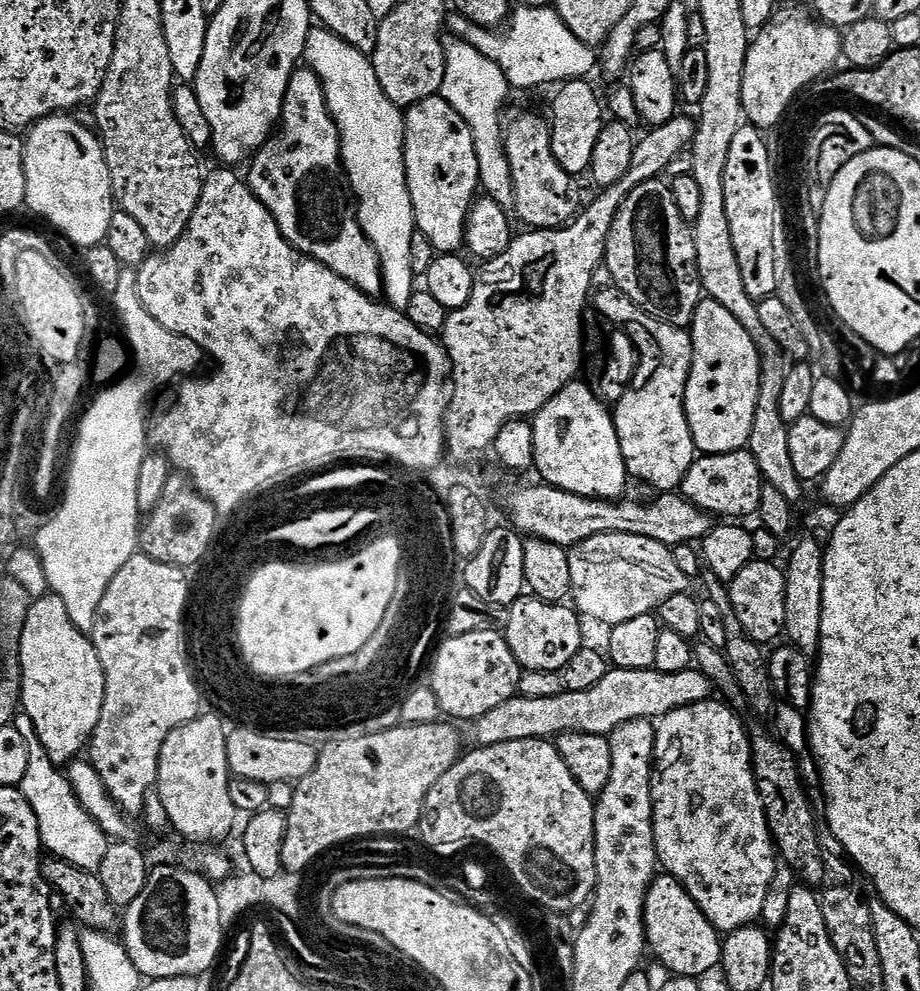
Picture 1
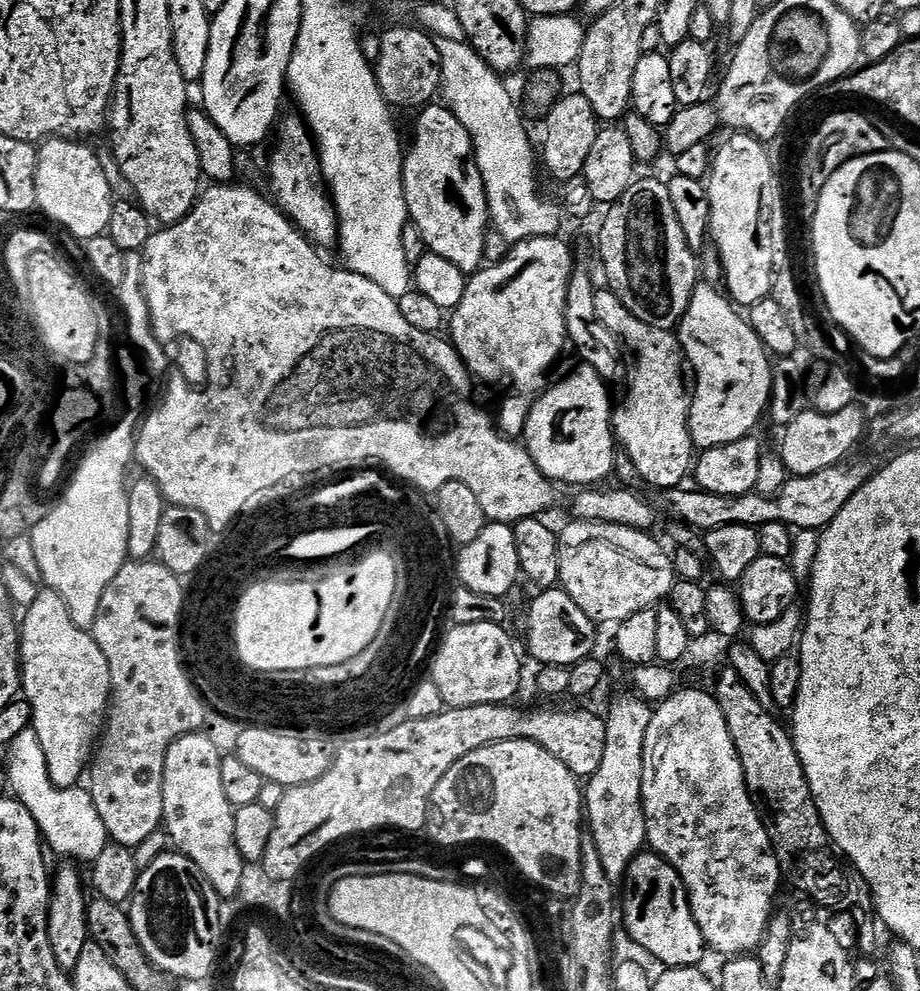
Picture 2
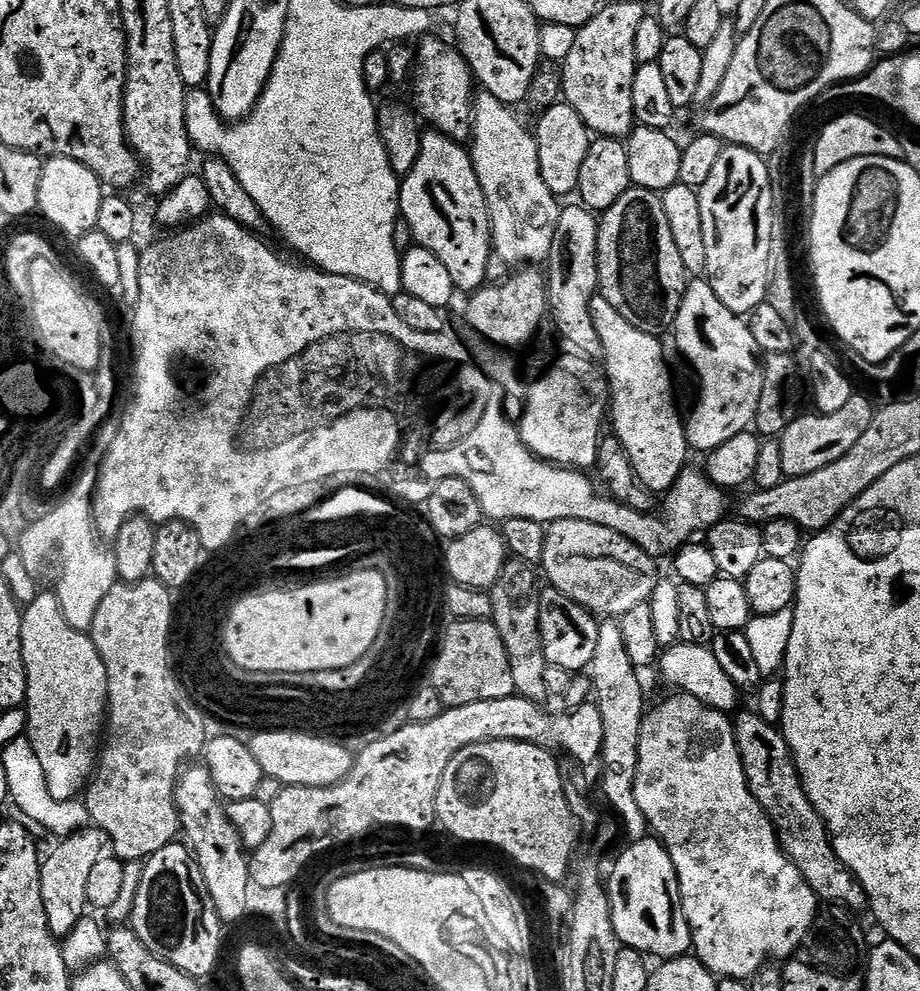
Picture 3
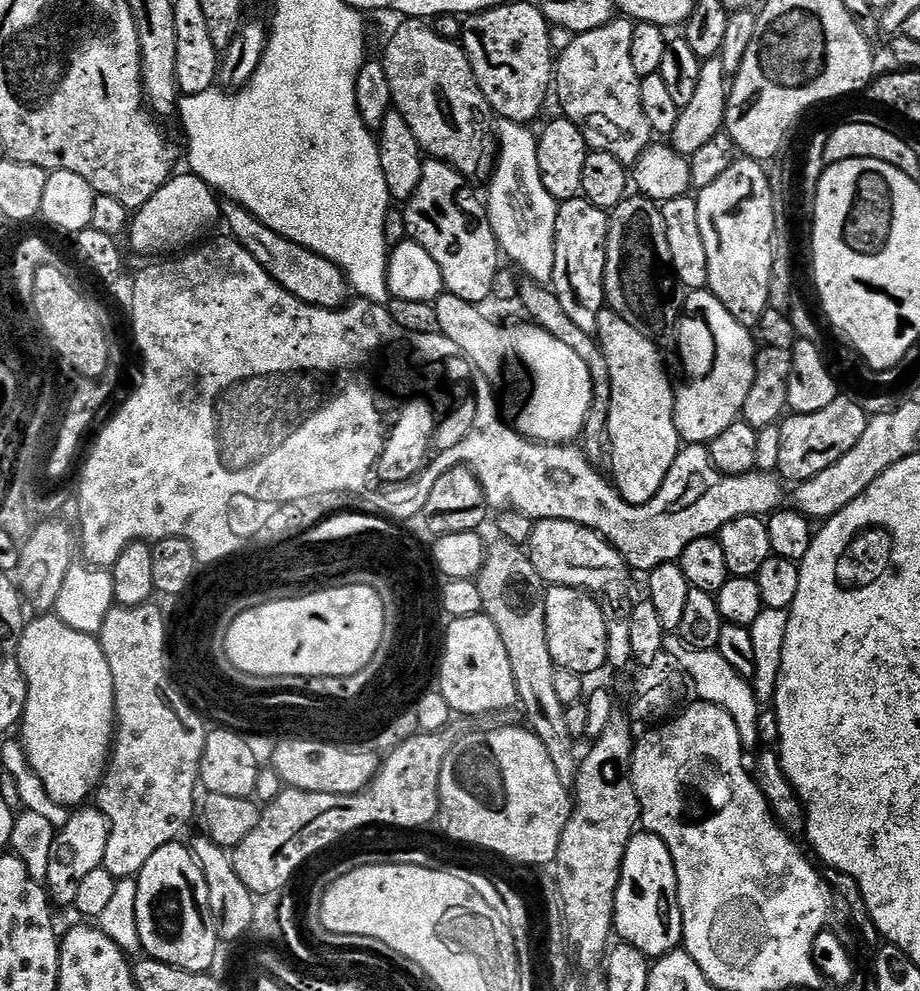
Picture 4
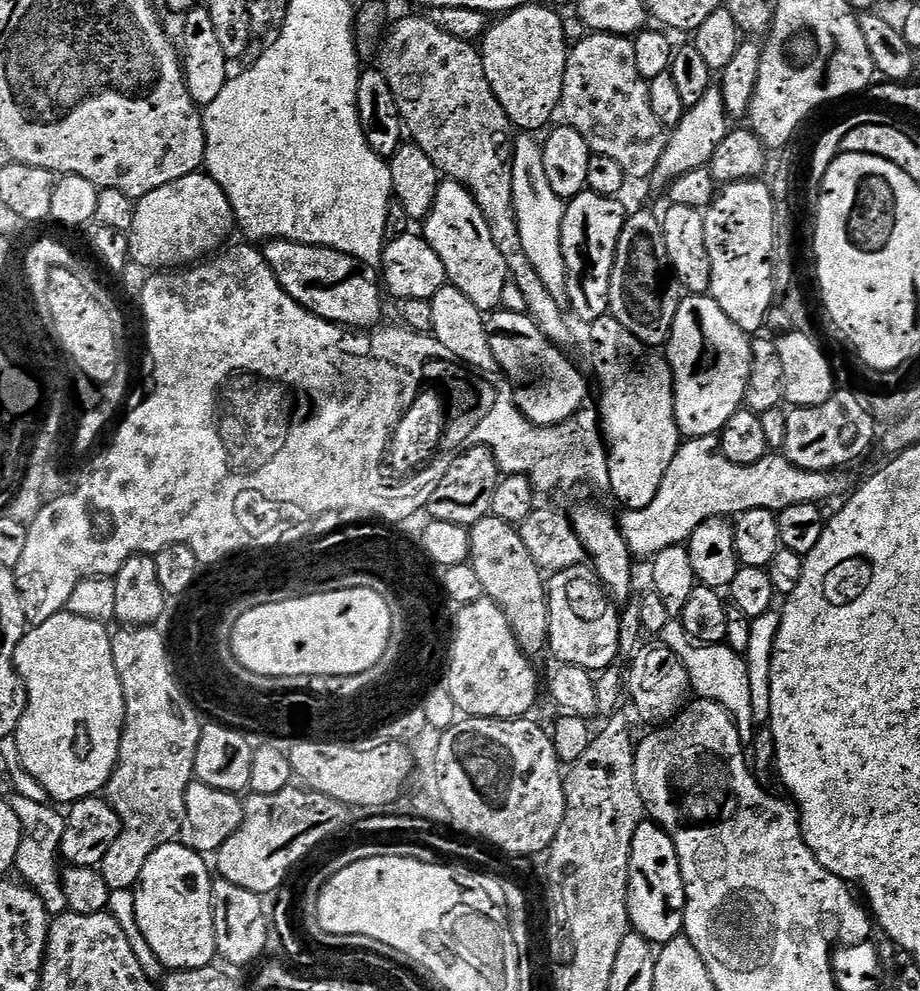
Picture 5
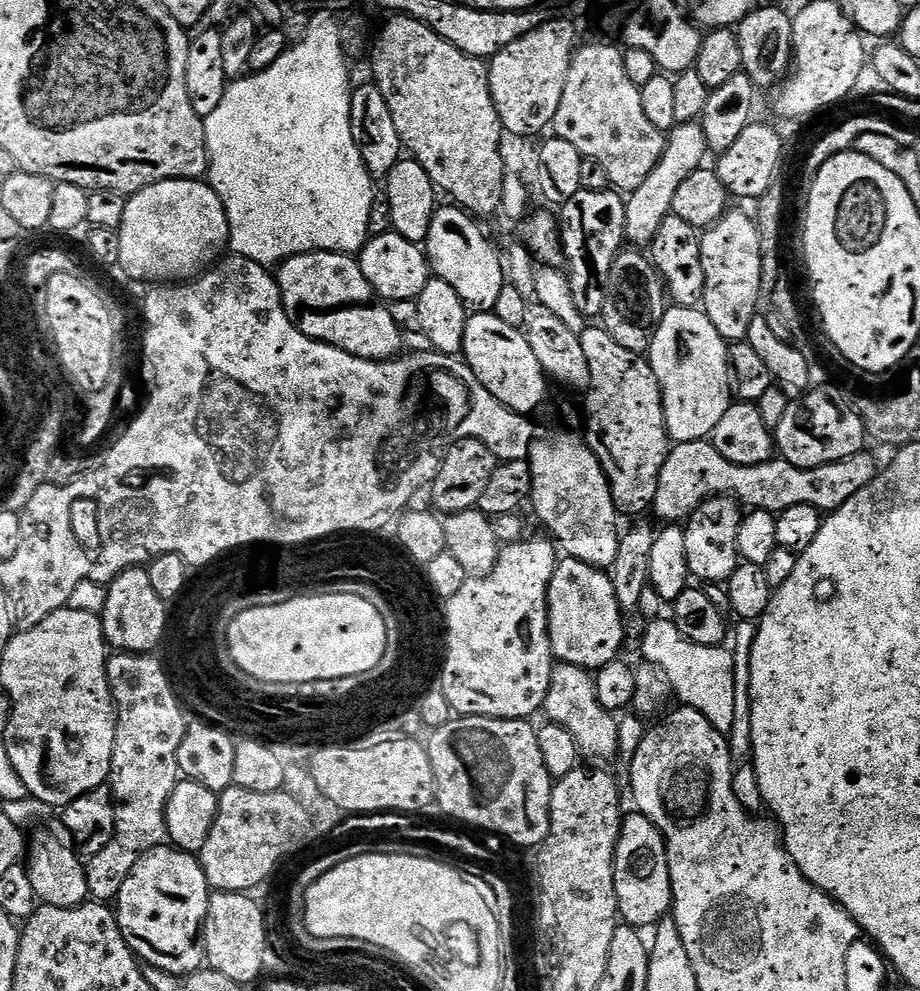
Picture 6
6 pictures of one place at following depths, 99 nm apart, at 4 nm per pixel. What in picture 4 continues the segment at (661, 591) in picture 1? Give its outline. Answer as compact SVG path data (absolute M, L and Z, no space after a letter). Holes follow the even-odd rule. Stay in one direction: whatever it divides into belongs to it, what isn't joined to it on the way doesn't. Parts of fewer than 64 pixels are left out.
M562 519L537 521L532 528L526 551L534 568L547 585L583 588L594 594L623 585L630 569L620 553L599 533Z

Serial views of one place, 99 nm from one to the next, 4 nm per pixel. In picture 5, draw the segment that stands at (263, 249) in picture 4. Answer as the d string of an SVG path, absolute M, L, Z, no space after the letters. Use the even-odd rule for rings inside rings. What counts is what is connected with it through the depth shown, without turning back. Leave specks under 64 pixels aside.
M269 240L263 245L263 263L267 264L272 277L280 283L284 293L298 302L310 314L320 319L341 325L351 330L372 330L382 320L382 292L375 288L362 273L359 272L357 261L351 256L342 254L333 248L319 248L313 244L295 244L289 240Z

